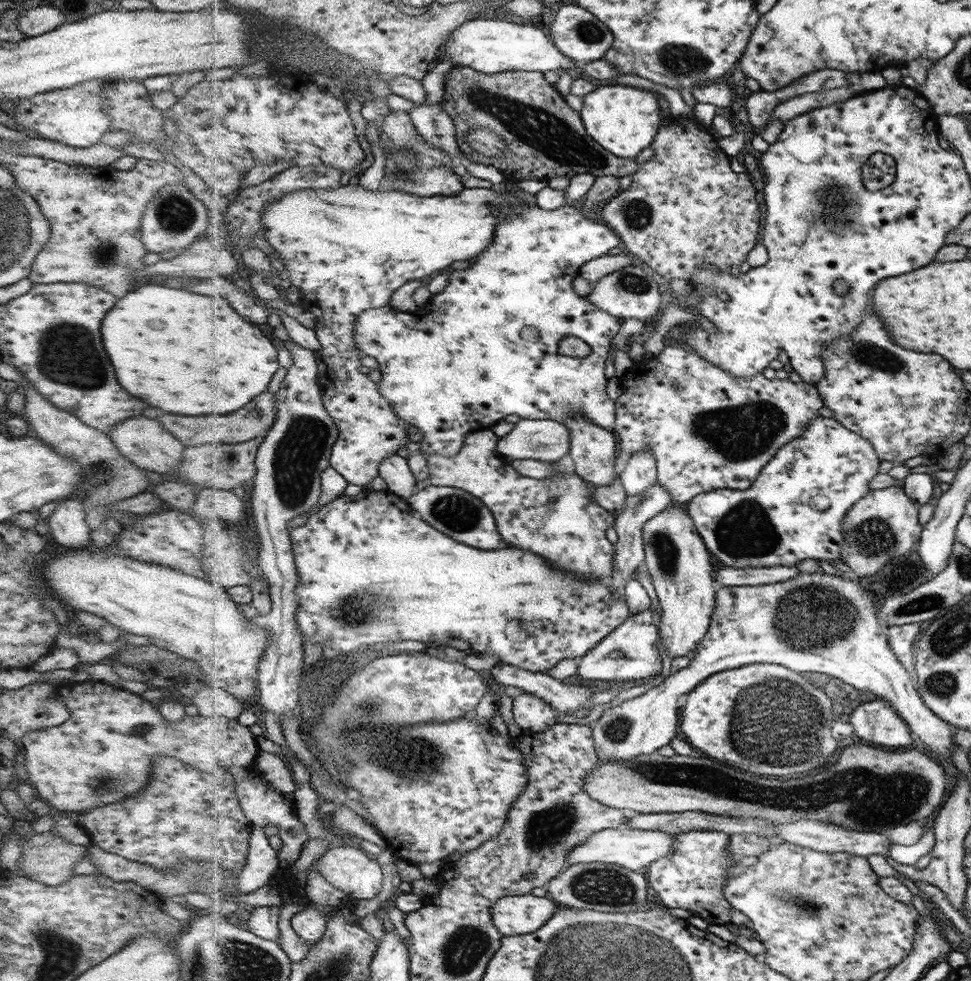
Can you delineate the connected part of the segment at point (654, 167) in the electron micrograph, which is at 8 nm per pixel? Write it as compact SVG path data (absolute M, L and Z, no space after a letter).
M699 114L694 119L691 119L691 116L690 118L671 116L669 119L668 126L660 128L660 132L657 133L657 139L654 140L654 144L650 145L654 151L654 156L640 164L640 169L632 175L632 184L628 188L624 189L620 195L612 197L610 202L606 203L602 211L603 219L606 225L620 237L621 247L626 254L630 254L641 263L648 264L668 281L676 280L676 278L684 278L684 280L690 281L695 272L701 270L703 266L713 266L713 268L717 268L719 273L729 272L732 267L737 268L742 262L746 261L749 253L758 245L758 234L756 232L760 232L760 218L762 218L762 214L760 214L758 204L756 204L756 188L750 182L750 178L740 178L740 174L730 170L728 155L720 150L717 140L705 130L707 124Z

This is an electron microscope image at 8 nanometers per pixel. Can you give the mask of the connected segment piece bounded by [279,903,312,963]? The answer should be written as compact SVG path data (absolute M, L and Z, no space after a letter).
M296 903L284 905L280 923L281 939L279 943L285 948L294 963L305 961L312 948L312 944L302 938L293 927L293 918L299 913L299 910L302 911L302 907L303 905Z

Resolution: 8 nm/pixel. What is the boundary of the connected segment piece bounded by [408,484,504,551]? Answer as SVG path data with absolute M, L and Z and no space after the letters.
M431 484L411 496L408 502L411 509L420 512L422 518L433 524L434 528L454 537L454 540L459 540L462 544L487 551L504 547L504 540L490 509L479 498L465 490Z

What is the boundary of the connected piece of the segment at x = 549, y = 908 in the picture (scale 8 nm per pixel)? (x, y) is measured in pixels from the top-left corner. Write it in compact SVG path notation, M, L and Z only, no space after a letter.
M532 893L506 896L491 908L494 924L504 936L530 934L545 926L556 913L556 905Z

